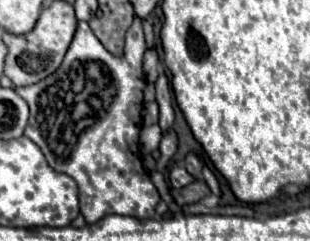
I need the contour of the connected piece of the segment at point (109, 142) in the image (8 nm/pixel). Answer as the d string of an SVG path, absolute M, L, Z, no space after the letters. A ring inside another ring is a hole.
M135 16L133 18L133 24L131 28L127 30L127 36L125 36L125 50L121 56L113 56L93 34L91 26L87 22L79 22L77 26L77 32L75 32L75 38L65 54L65 60L63 64L59 66L59 70L51 76L47 76L45 80L33 84L33 86L25 86L25 88L17 88L17 94L23 96L31 108L31 118L29 118L29 126L25 128L25 136L29 140L33 140L43 156L47 158L47 164L55 170L55 172L61 172L61 174L67 174L71 176L75 182L77 182L77 188L79 188L79 206L81 206L81 214L83 218L87 220L87 224L95 224L99 218L107 216L107 214L121 214L121 216L133 216L133 218L153 218L155 214L155 206L157 202L161 200L155 184L149 180L149 174L147 170L143 168L141 164L141 156L139 156L139 132L141 132L141 110L143 110L143 88L145 88L145 76L143 76L143 52L145 52L147 44L145 44L145 36L143 36L143 28L141 28L141 18Z

